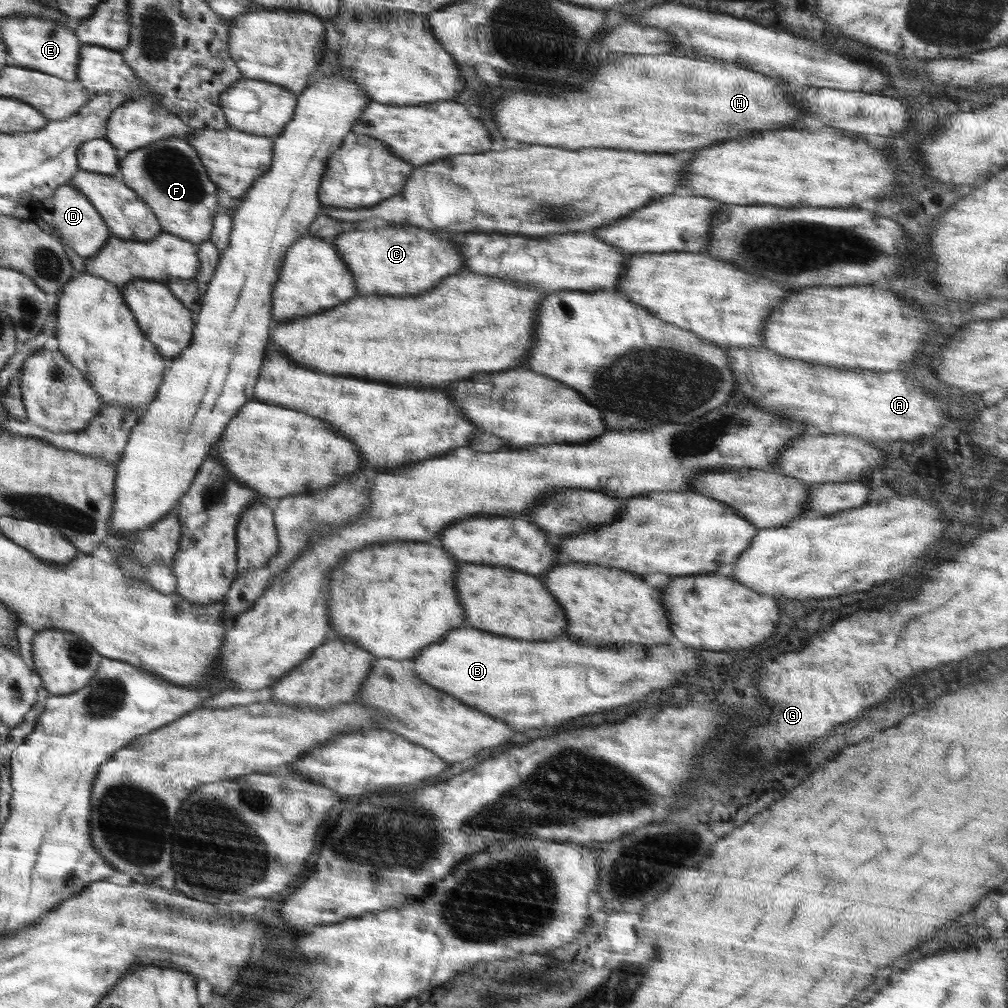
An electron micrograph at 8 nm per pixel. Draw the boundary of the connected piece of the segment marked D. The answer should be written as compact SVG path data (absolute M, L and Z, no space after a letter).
M70 182L58 187L55 193L45 200L38 216L60 233L58 240L61 243L68 245L72 251L85 260L97 256L99 252L106 248L106 244L112 238L102 215L90 203L90 199L84 193L78 191L78 187L74 187Z

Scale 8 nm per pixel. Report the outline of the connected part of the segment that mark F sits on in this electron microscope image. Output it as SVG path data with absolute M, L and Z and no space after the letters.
M166 138L166 140L156 140L154 143L146 144L145 147L130 151L123 159L120 159L120 169L118 177L125 181L130 188L137 192L138 196L150 205L164 233L180 236L184 240L193 242L196 246L209 241L213 230L213 222L220 211L218 205L218 185L210 181L206 167L202 166L202 161L198 157L198 151L184 138Z

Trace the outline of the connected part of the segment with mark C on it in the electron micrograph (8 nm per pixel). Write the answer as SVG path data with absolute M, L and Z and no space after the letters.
M388 226L382 232L349 231L340 234L332 244L354 275L358 297L420 296L432 291L446 277L463 271L464 266L458 244L416 226Z

